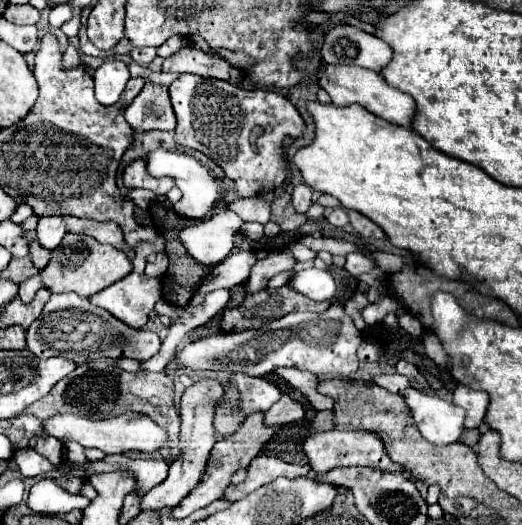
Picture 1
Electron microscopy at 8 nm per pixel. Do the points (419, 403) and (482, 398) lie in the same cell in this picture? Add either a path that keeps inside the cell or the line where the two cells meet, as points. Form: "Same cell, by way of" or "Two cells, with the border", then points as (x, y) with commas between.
Two cells, with the border (450, 399), (457, 406), (460, 406), (466, 412), (465, 421), (463, 422), (464, 429)

